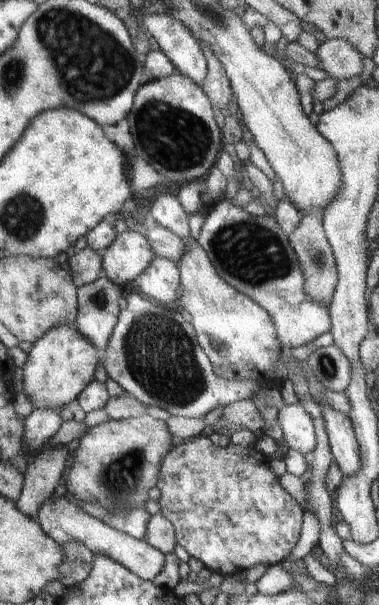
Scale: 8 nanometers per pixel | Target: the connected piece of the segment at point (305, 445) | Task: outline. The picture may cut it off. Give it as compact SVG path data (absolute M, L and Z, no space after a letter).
M284 405L279 410L278 422L290 449L304 455L316 448L314 421L302 405Z

